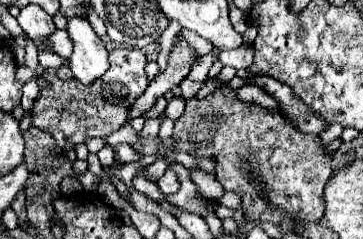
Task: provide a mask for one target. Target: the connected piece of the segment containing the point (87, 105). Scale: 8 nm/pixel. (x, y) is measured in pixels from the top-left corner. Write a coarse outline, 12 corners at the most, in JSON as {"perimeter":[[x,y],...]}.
{"perimeter":[[114,49],[92,85],[38,77],[34,125],[64,151],[118,131],[146,55]]}

